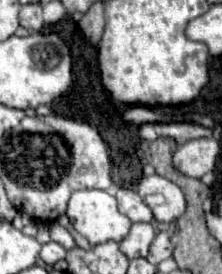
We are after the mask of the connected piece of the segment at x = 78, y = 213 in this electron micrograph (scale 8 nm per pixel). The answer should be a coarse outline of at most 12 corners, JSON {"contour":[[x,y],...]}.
{"contour":[[100,189],[74,191],[66,217],[92,245],[122,241],[130,219]]}

